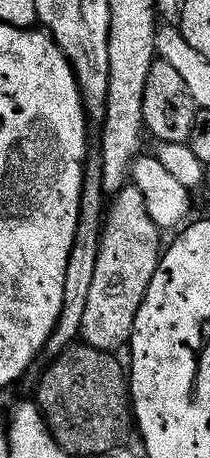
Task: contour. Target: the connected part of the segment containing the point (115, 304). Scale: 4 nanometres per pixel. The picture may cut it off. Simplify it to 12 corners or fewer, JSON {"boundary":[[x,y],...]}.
{"boundary":[[133,183],[105,206],[81,340],[118,351],[158,266]]}

